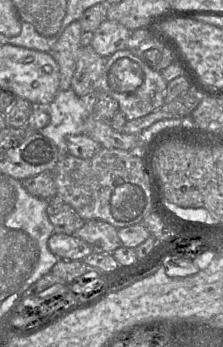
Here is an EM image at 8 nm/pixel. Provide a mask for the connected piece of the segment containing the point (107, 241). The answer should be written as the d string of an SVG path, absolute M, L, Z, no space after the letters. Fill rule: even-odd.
M87 220L74 236L89 244L94 252L113 253L122 243L117 228L102 220Z

